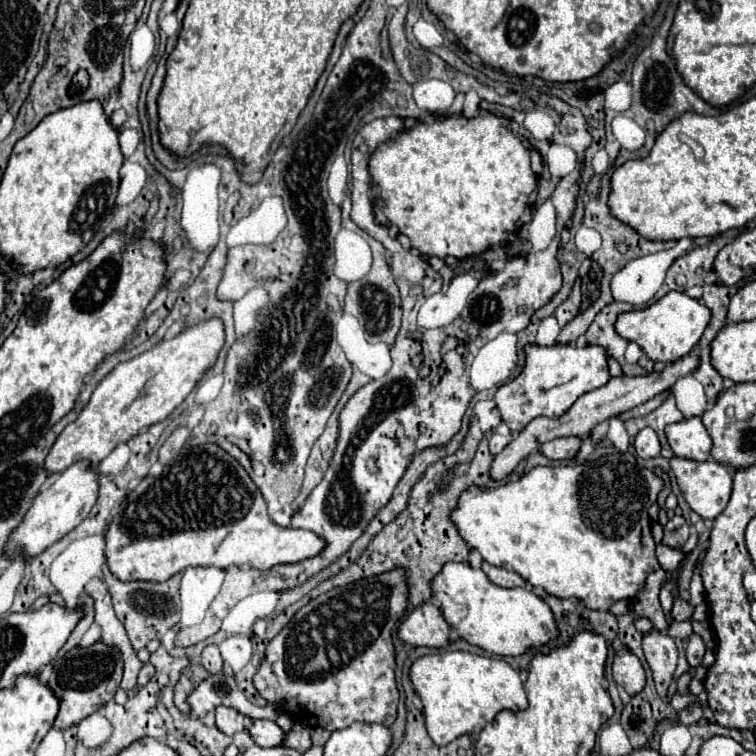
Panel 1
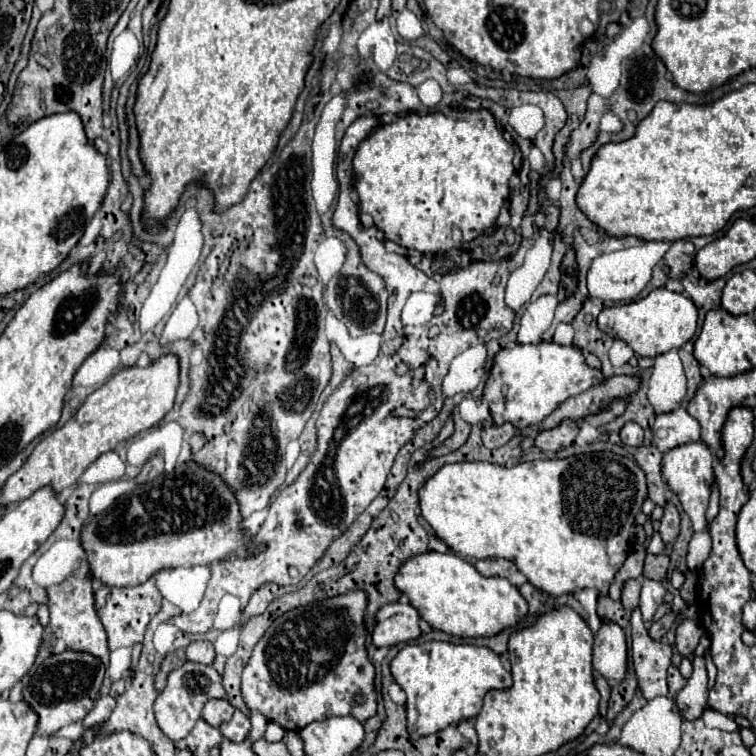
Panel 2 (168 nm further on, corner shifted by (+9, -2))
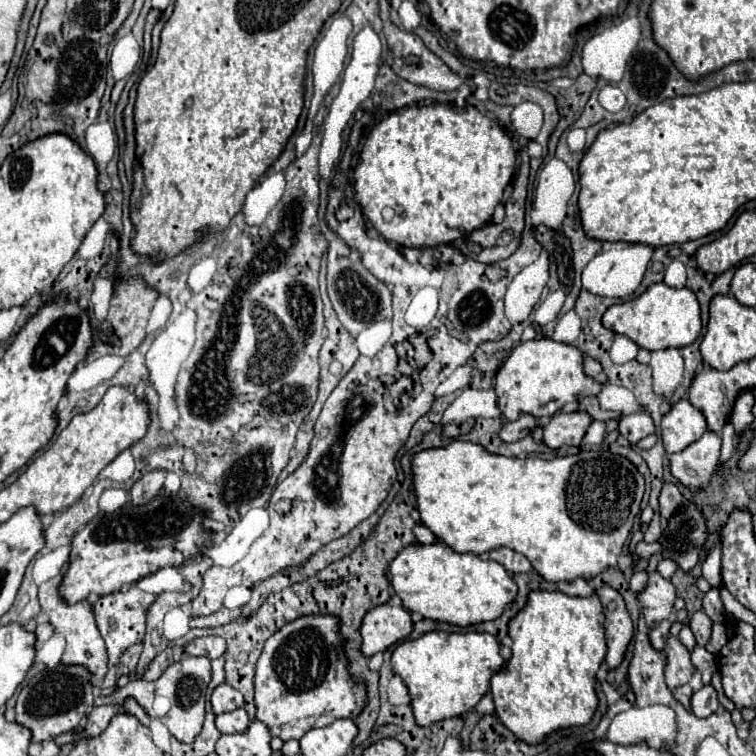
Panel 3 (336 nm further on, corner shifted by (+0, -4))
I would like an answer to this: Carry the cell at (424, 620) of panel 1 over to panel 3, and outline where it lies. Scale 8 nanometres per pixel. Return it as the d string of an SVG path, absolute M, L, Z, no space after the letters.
M379 605L365 613L359 633L361 633L361 653L371 657L385 651L389 645L403 641L413 631L411 615L403 607Z

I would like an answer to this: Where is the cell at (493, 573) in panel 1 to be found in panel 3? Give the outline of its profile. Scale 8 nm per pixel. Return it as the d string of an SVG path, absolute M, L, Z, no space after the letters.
M497 547L489 553L489 557L497 563L501 563L509 573L527 573L531 571L531 563L525 555L513 551L513 549L507 549L507 547Z

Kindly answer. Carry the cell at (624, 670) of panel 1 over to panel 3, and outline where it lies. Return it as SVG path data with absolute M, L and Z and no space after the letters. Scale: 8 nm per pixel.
M603 585L597 589L601 603L605 607L605 639L607 639L607 655L605 655L605 663L609 669L615 669L621 659L623 653L633 637L633 623L631 617L625 609L625 601L621 597L621 593L609 585Z

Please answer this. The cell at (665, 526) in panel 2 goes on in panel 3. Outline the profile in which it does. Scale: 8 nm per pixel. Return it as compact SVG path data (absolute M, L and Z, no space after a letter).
M665 483L661 493L659 493L659 511L661 511L661 517L671 517L683 503L683 497L677 489L677 485L673 483Z

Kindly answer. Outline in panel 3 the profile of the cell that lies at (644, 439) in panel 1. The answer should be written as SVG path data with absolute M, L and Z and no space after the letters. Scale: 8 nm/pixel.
M645 411L631 413L631 415L623 415L619 419L619 433L631 445L635 445L639 439L655 433L655 425L653 425L653 419L649 417L649 413L645 413Z

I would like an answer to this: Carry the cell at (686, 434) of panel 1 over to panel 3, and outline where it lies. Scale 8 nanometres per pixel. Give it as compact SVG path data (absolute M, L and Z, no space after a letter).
M679 399L661 421L663 445L667 453L677 453L697 441L705 431L707 423L699 409L695 409L687 399Z

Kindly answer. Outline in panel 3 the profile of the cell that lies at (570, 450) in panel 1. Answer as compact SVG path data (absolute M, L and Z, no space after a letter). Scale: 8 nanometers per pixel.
M585 411L555 413L551 421L543 427L543 443L551 449L559 449L563 445L579 445L591 421L591 415Z

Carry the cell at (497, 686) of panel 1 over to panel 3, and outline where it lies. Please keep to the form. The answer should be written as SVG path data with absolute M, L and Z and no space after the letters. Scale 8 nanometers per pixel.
M429 631L419 639L403 641L391 655L391 667L407 685L413 715L423 727L471 711L489 691L491 677L503 669L503 665L505 661L499 655L499 641L491 633L483 631Z

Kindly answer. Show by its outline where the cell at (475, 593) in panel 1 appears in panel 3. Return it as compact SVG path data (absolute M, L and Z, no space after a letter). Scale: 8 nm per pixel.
M443 541L431 545L415 543L401 549L401 553L389 563L389 581L407 611L461 627L497 619L505 605L517 595L517 585L503 565L491 559L485 561L473 553L455 553Z

